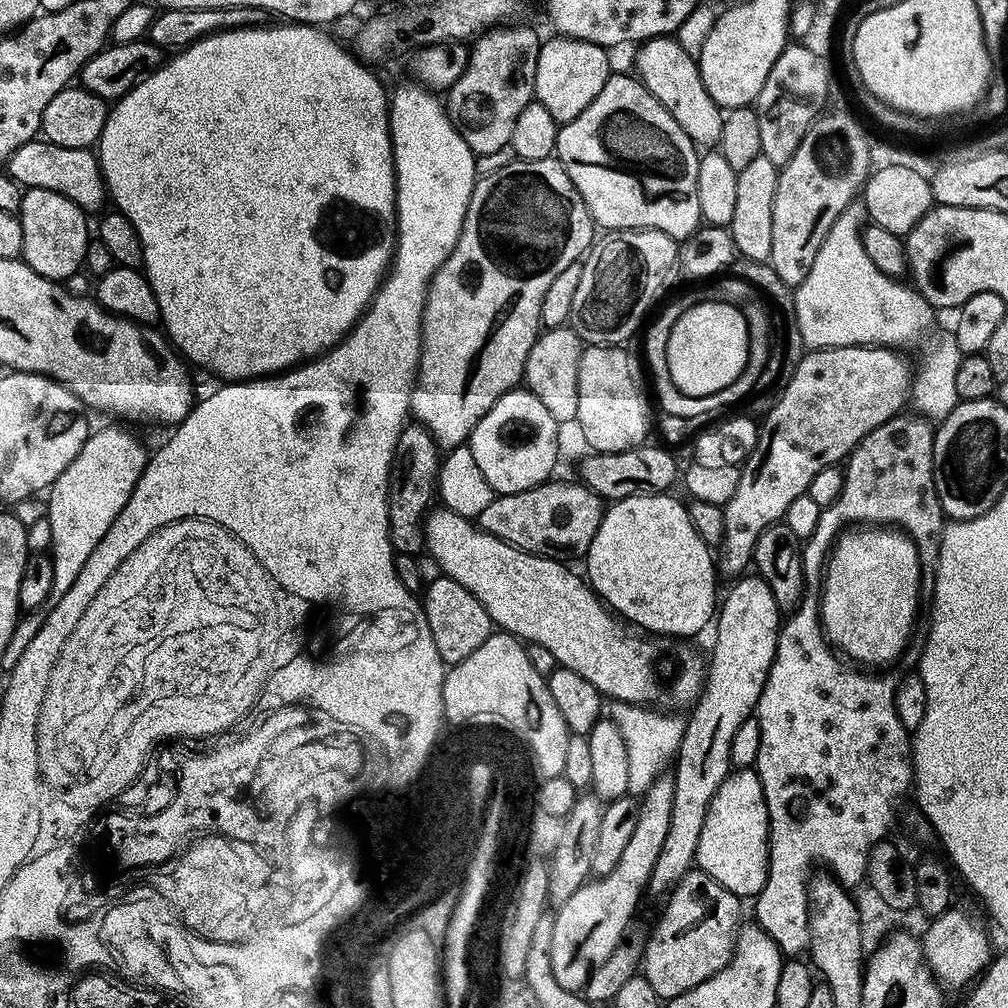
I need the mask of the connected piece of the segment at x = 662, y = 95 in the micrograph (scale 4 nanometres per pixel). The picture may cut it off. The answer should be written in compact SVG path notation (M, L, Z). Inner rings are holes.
M658 36L654 40L643 41L635 49L636 69L635 75L641 84L674 114L674 122L686 130L692 143L697 146L719 145L725 113L716 105L714 98L706 90L700 78L700 66L697 57L691 52L682 50L682 46L674 38Z

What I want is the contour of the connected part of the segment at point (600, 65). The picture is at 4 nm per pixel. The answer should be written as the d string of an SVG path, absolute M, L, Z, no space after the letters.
M561 35L552 39L556 40L545 39L540 45L534 96L546 110L550 110L550 114L554 114L556 121L565 124L578 118L578 114L598 98L602 86L606 86L610 75L609 53L585 40L571 40Z

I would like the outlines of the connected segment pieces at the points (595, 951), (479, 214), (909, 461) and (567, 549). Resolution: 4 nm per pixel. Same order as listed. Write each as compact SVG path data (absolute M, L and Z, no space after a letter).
M665 774L655 780L642 796L640 821L634 835L626 842L618 866L603 878L589 879L565 904L555 909L554 935L551 946L551 968L556 982L566 990L579 991L598 966L604 963L618 943L623 941L636 903L649 887L654 862L662 854L662 842L670 830L670 810L674 806L674 779Z
M555 158L546 160L514 159L508 165L502 166L501 169L480 176L473 183L472 192L468 195L468 205L458 240L445 261L432 275L431 282L428 283L428 290L424 293L424 313L420 319L420 366L416 369L416 382L412 386L410 412L415 423L421 424L436 439L441 449L451 450L467 445L474 426L478 426L478 422L482 422L486 410L490 410L490 406L494 406L494 402L498 402L498 398L502 398L502 394L511 392L523 381L526 358L530 358L530 350L542 331L540 315L542 314L542 302L546 298L546 290L550 290L550 282L554 282L554 278L558 278L558 274L562 274L562 270L577 263L592 247L594 243L592 228L594 229L594 218L588 213L586 202L582 202L574 182L570 182L566 170Z
M901 414L870 430L870 434L866 434L866 438L862 438L859 446L848 455L842 468L844 485L838 498L821 508L814 534L803 541L800 557L804 571L804 594L800 603L781 623L774 662L756 703L754 718L762 734L762 743L758 745L754 771L762 782L764 801L768 807L768 877L754 898L754 920L762 930L766 930L766 934L770 934L770 938L774 938L780 951L785 954L800 954L811 941L808 882L814 875L812 867L825 864L828 867L825 869L841 884L863 885L871 850L880 840L889 839L888 831L898 824L900 803L904 795L907 792L909 795L914 788L912 738L909 729L898 718L896 709L897 677L869 674L849 666L834 651L820 627L820 590L830 549L837 536L849 526L895 526L914 542L921 577L935 577L940 557L940 536L944 533L946 517L934 486L934 428L919 415L908 415Z
M549 478L530 490L522 490L505 496L493 495L490 506L482 510L478 518L479 527L502 538L524 552L535 552L537 556L568 558L583 557L598 534L598 526L604 517L605 501L586 485L572 480Z

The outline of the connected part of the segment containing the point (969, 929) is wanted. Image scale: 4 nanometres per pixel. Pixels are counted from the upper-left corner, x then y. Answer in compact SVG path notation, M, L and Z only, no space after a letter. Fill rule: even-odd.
M950 906L941 916L931 917L927 921L928 929L924 936L919 937L920 947L924 949L924 960L932 971L932 977L938 981L941 989L949 993L956 992L959 988L967 989L979 980L994 959L987 930L970 913L956 907Z

